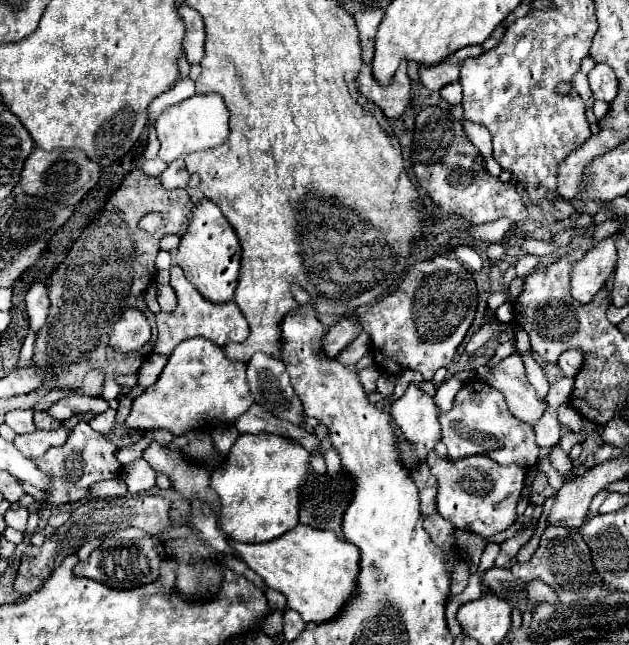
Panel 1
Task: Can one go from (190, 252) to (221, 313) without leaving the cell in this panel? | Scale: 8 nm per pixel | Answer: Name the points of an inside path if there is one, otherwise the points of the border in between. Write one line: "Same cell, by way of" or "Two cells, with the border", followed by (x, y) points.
Two cells, with the border (173, 262), (176, 262), (183, 269), (187, 280), (195, 286), (197, 292), (205, 300), (215, 304), (234, 301)

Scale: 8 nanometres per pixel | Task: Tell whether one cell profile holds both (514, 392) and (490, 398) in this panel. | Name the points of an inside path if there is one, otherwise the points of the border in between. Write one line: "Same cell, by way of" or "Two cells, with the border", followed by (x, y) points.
Two cells, with the border (475, 378), (485, 381), (490, 387), (502, 392), (513, 416), (516, 416), (517, 420), (522, 420), (525, 424), (533, 427)

